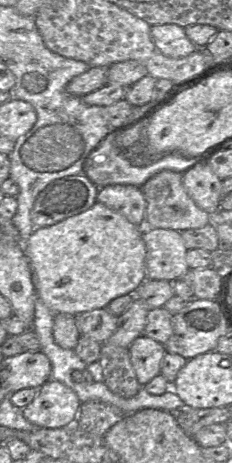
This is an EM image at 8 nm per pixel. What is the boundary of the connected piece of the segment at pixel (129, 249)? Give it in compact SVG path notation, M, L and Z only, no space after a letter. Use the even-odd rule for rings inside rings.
M100 202L56 224L35 228L23 245L33 272L36 298L39 298L54 314L78 315L105 308L119 296L134 294L147 279L143 227L134 225L122 214Z

